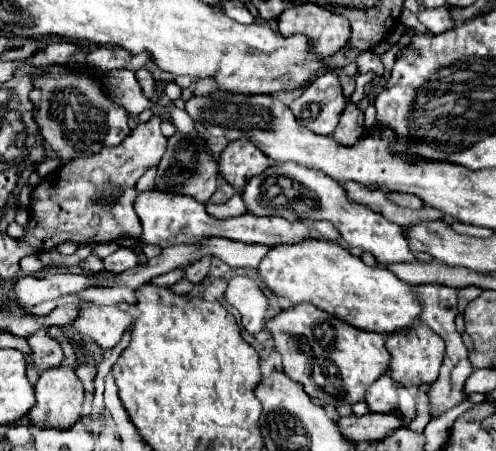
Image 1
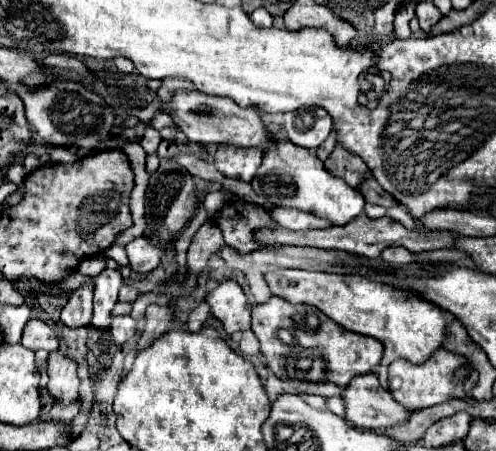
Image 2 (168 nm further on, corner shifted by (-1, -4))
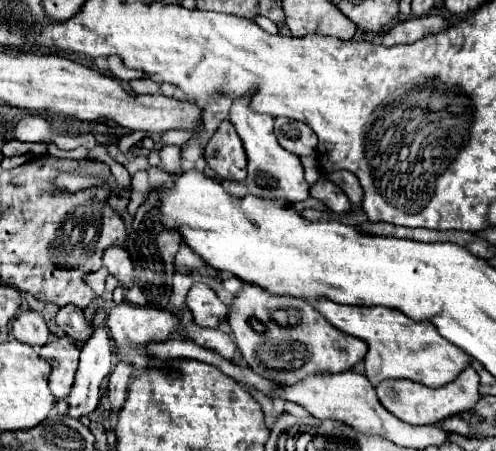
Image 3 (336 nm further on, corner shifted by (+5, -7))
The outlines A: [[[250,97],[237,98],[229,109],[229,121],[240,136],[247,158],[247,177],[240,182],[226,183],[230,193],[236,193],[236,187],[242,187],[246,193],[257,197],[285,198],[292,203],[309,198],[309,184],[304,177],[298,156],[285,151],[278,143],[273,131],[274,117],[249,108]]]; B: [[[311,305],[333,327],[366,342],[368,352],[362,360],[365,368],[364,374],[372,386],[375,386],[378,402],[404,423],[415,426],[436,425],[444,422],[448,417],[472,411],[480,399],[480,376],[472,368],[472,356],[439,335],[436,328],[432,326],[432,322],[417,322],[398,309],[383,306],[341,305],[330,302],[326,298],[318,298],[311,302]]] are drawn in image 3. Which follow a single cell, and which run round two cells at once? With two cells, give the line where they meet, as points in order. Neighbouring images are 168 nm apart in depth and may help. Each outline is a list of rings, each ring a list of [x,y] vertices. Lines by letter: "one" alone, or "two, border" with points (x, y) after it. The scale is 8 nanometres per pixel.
A: one
B: two, border (471, 366), (444, 386), (435, 388), (402, 377), (385, 378), (374, 385)

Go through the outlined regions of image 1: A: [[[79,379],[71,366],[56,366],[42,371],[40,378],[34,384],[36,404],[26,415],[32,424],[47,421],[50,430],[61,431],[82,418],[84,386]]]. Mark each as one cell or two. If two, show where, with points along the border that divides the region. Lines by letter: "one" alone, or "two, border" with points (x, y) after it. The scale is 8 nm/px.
A: one

